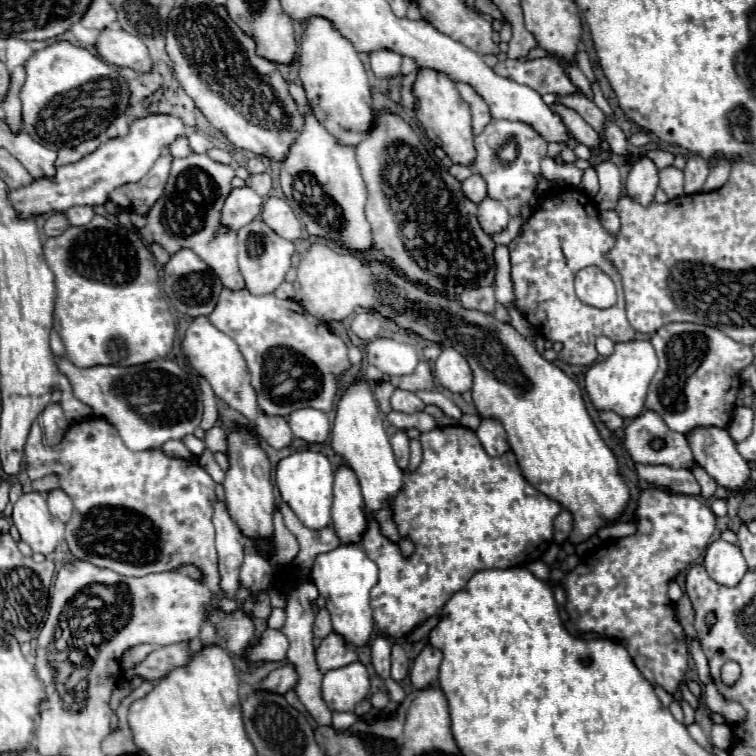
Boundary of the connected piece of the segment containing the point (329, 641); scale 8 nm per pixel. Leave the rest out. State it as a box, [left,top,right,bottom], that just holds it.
[316,633,358,673]

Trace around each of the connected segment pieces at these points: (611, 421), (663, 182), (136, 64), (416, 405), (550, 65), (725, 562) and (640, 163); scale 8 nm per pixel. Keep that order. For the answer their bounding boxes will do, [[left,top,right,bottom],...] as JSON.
[[600,411,622,431],[660,167,684,199],[96,29,152,73],[390,389,426,413],[494,57,576,97],[704,539,748,587],[626,157,658,205]]

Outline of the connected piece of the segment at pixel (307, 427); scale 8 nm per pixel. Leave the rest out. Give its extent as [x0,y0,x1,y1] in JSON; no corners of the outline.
[288,407,330,443]

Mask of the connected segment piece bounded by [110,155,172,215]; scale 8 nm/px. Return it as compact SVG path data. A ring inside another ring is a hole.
M162 155L144 179L118 187L116 191L112 191L110 199L128 211L146 215L152 203L156 203L156 199L160 199L160 195L164 193L164 183L168 181L170 165L172 155Z

